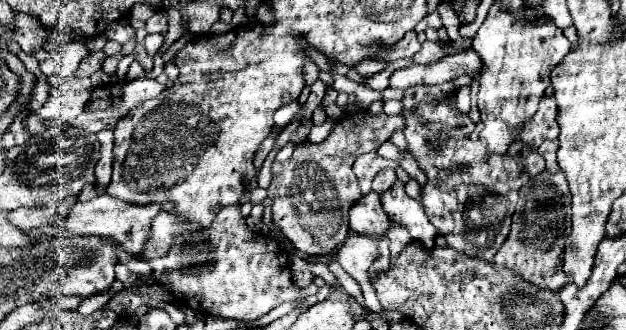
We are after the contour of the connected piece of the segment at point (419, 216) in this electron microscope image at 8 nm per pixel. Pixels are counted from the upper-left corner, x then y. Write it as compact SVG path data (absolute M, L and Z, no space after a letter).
M397 180L391 186L391 190L383 192L381 200L383 200L383 208L387 210L389 218L409 228L411 240L419 240L425 248L435 246L437 228L427 218L423 206L409 194L405 194L401 180Z

